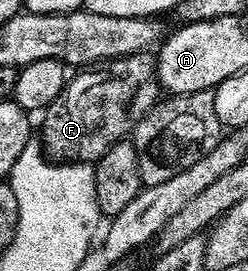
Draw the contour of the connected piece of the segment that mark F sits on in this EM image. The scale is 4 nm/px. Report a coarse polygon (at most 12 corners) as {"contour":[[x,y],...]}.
{"contour":[[154,52],[84,68],[43,117],[55,163],[94,163],[161,97]]}

